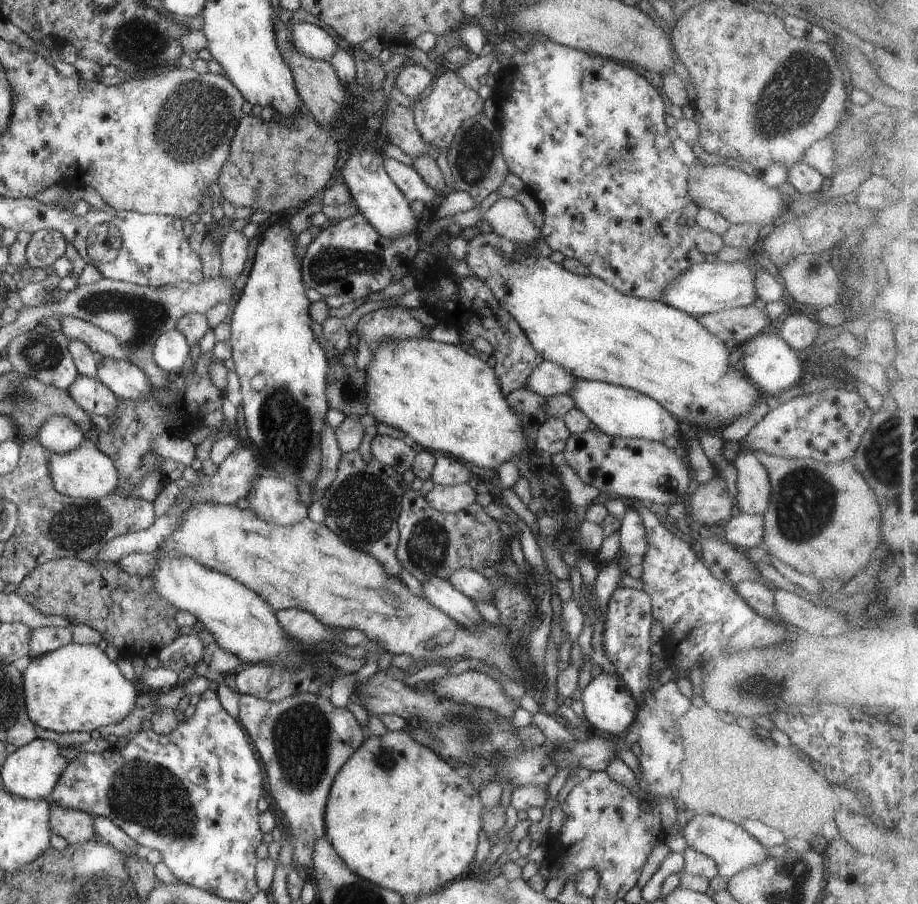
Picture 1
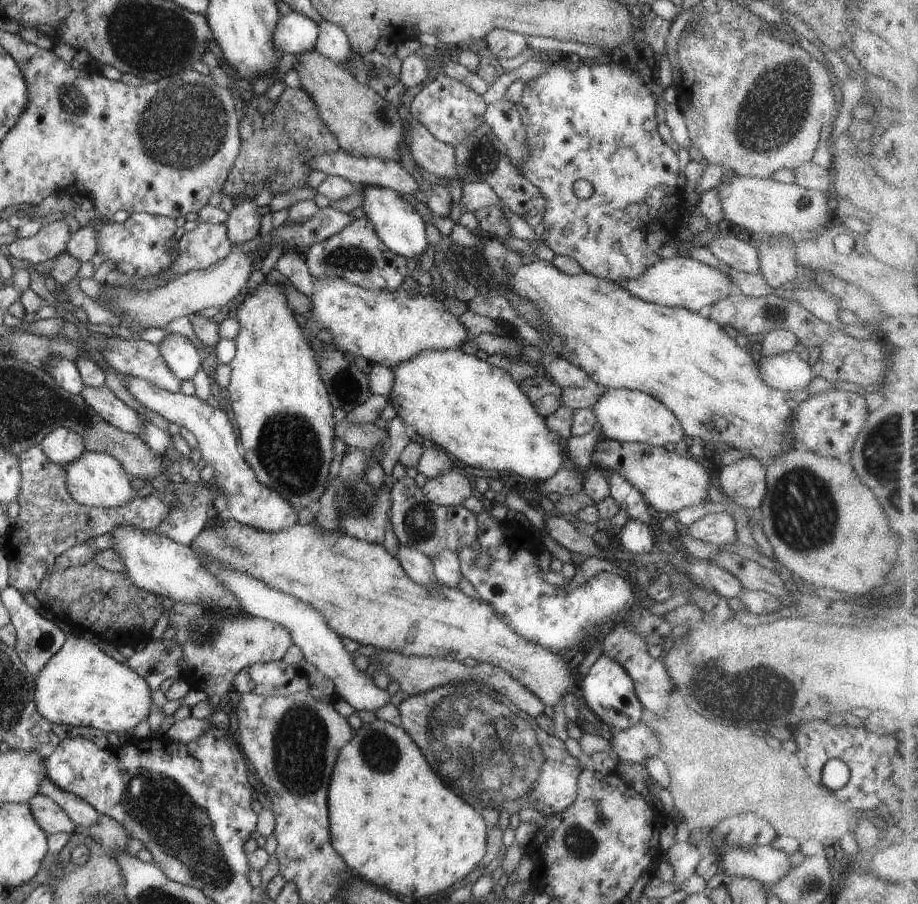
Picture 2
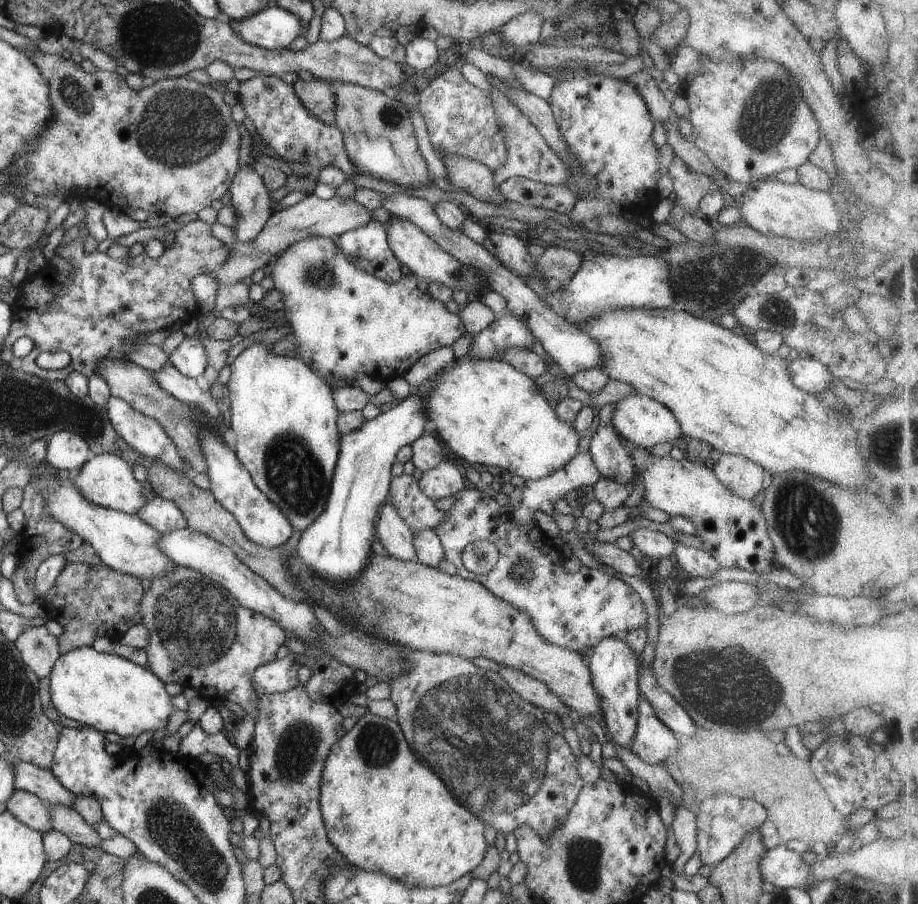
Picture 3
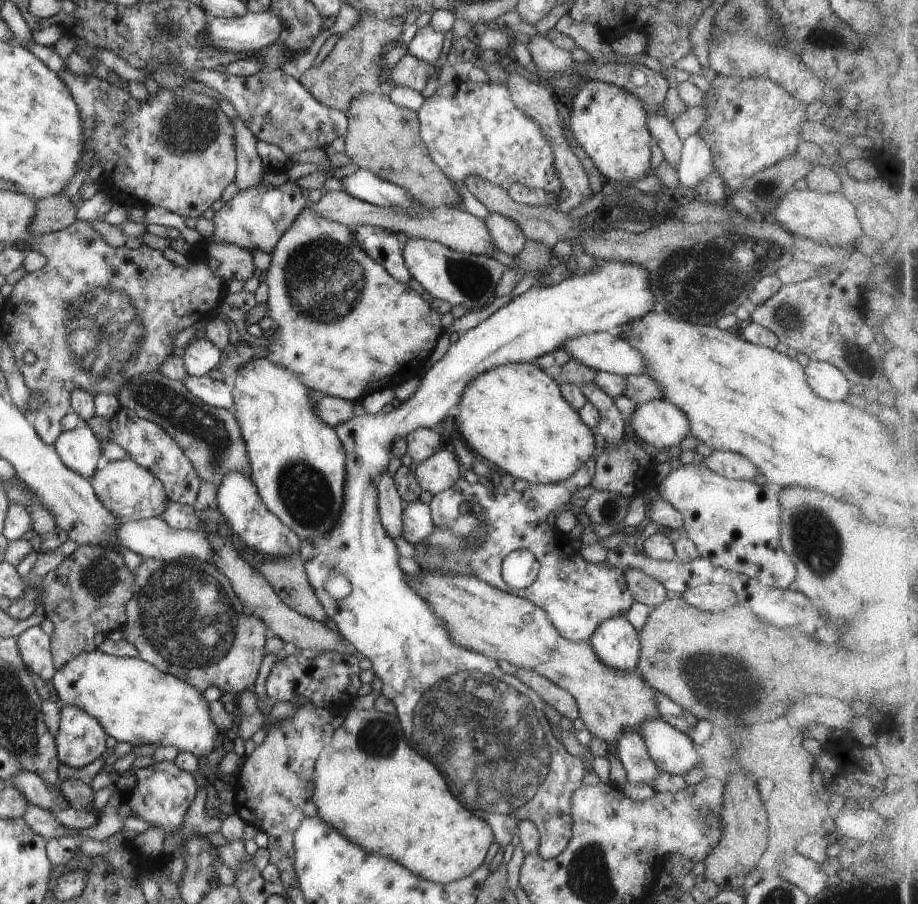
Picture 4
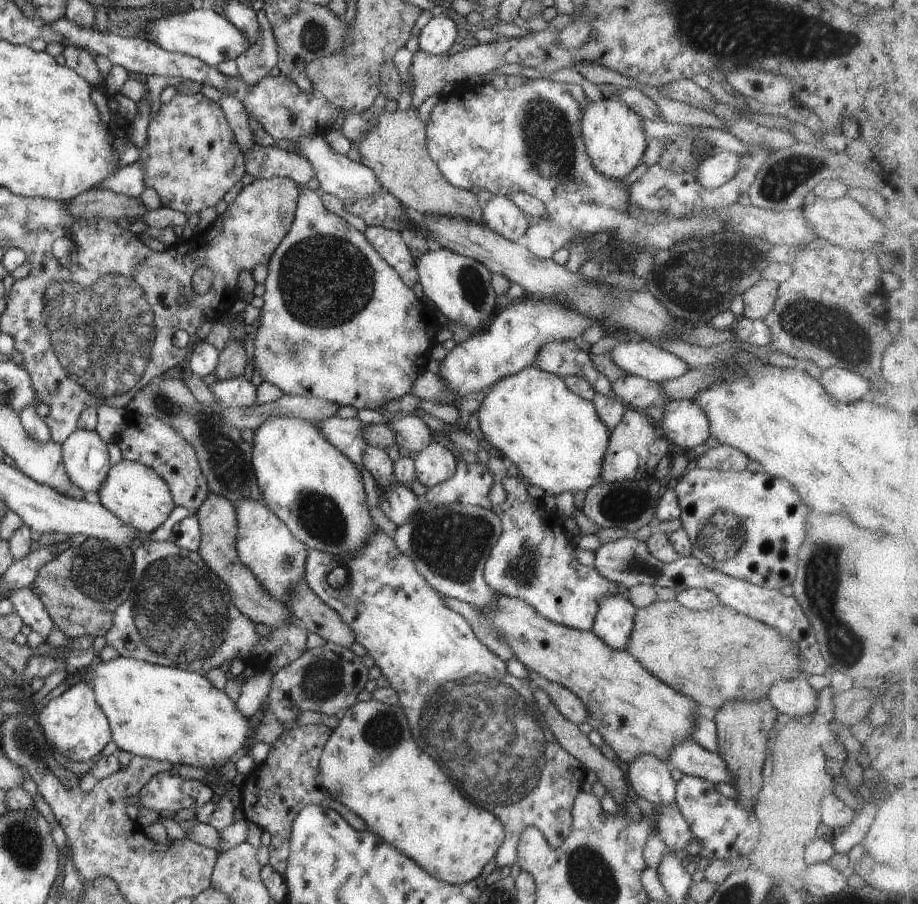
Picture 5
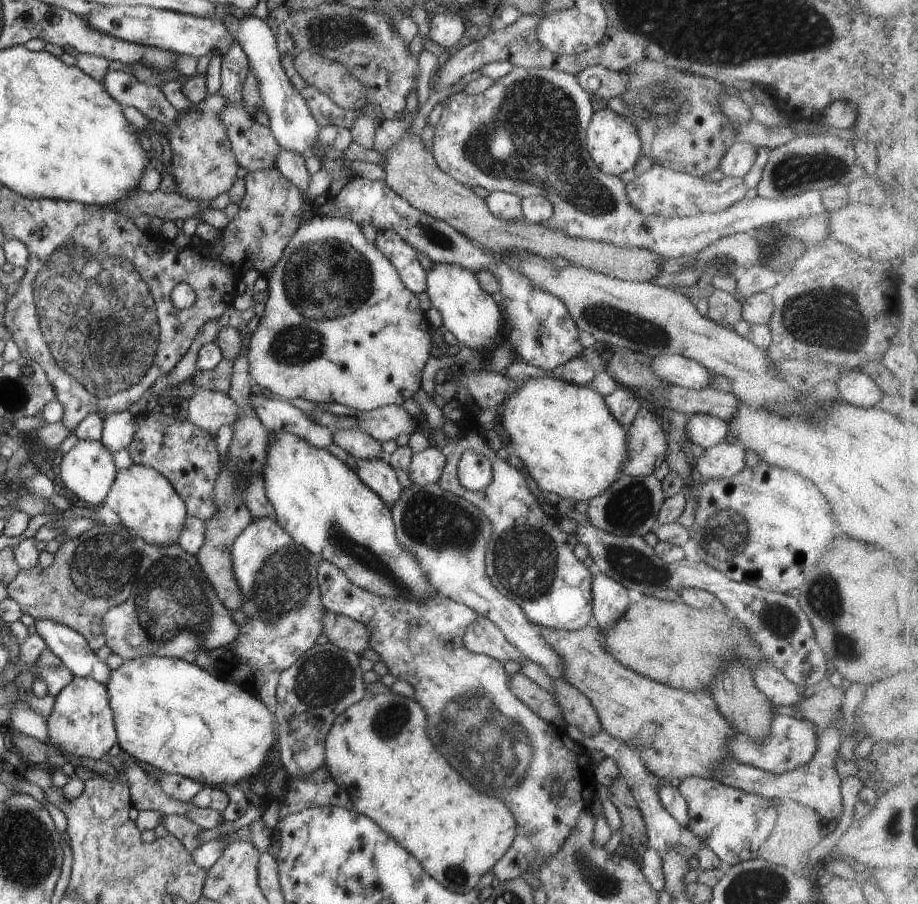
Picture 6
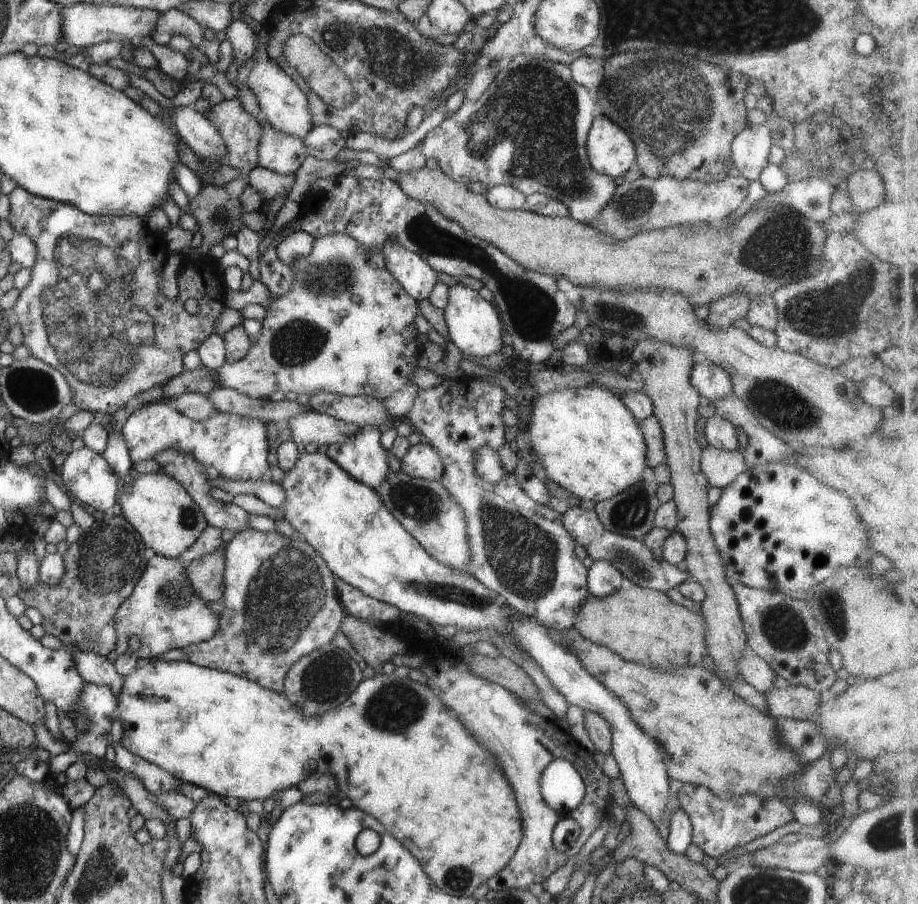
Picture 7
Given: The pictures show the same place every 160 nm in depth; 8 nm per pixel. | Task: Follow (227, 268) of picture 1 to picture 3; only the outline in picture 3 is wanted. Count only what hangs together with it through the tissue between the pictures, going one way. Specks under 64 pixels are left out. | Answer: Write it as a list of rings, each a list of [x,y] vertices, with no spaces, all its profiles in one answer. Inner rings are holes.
[[[243,166],[230,182],[230,205],[236,218],[236,242],[252,239],[272,213],[270,193],[259,175],[259,167]]]

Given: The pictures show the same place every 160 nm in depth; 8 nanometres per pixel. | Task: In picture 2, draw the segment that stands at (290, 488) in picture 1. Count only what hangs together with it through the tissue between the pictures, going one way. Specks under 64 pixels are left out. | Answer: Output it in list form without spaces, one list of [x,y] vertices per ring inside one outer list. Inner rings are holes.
[[[122,376],[121,384],[141,406],[156,412],[169,423],[173,422],[179,427],[186,428],[195,436],[201,458],[212,466],[212,474],[216,478],[218,490],[227,498],[222,517],[235,520],[239,525],[251,526],[261,532],[279,532],[279,530],[287,530],[296,524],[296,512],[289,506],[289,502],[286,502],[274,490],[257,482],[254,472],[245,462],[242,446],[237,446],[235,432],[224,411],[212,408],[206,402],[197,399],[195,395],[172,393],[139,377]]]

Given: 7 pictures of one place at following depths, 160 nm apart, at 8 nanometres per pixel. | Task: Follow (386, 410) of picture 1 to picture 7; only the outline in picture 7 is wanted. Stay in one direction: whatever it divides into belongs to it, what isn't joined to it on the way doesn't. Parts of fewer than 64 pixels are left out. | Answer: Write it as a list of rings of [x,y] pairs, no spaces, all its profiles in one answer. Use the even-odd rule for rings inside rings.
[[[592,384],[581,388],[555,390],[543,396],[535,395],[529,404],[529,410],[531,414],[525,435],[531,444],[531,450],[535,452],[545,470],[546,479],[579,499],[592,500],[595,503],[607,500],[623,492],[627,486],[637,484],[644,469],[649,468],[645,464],[645,438],[639,430],[635,416],[621,402],[621,398],[611,394],[608,389]]]

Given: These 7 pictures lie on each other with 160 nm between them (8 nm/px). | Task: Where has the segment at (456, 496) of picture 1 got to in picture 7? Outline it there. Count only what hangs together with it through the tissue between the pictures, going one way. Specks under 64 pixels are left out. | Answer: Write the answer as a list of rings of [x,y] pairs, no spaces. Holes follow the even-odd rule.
[[[415,444],[401,458],[401,472],[425,481],[435,481],[441,475],[442,464],[437,452],[427,444]]]

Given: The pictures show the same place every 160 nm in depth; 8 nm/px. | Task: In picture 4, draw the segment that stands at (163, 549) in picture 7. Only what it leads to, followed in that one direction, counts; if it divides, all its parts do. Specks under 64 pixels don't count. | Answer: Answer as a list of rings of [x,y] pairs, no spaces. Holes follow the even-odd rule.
[[[131,459],[115,460],[115,462],[102,460],[89,480],[97,500],[121,521],[158,518],[169,501],[161,482],[150,470],[135,464]]]

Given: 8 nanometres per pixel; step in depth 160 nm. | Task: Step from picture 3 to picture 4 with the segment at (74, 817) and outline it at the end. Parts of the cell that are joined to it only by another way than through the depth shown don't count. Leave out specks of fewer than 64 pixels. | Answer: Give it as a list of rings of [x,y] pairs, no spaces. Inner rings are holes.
[[[21,770],[10,778],[13,785],[32,805],[50,813],[68,808],[68,802],[60,791],[59,782],[48,785],[32,772]]]

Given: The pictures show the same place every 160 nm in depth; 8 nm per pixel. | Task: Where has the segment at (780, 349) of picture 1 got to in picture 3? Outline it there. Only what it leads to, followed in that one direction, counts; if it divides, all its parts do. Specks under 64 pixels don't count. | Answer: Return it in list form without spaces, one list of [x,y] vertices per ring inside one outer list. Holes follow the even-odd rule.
[[[800,355],[794,360],[784,360],[791,382],[803,392],[815,395],[828,388],[832,374],[818,360]]]

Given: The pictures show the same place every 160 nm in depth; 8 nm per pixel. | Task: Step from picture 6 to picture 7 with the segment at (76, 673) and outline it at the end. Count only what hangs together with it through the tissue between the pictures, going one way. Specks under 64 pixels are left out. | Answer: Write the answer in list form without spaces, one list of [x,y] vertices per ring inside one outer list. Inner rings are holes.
[[[63,647],[75,658],[75,666],[79,676],[83,678],[85,683],[95,684],[97,686],[107,686],[109,692],[115,696],[119,696],[121,688],[123,688],[123,677],[115,671],[112,664],[107,662],[106,658],[95,654],[95,652],[87,652],[87,650],[77,650],[77,648]]]

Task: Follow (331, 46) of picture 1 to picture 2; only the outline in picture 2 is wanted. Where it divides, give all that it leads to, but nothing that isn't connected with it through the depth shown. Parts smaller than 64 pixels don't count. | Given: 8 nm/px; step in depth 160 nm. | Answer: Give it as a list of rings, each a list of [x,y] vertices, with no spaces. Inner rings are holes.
[[[296,13],[280,15],[274,26],[272,41],[275,50],[294,55],[314,50],[318,25],[309,17]]]

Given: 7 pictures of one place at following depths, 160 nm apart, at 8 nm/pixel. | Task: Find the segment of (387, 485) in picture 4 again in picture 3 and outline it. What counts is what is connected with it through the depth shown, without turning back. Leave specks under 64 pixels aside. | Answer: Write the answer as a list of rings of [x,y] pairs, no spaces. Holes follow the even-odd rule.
[[[390,503],[381,504],[381,513],[374,524],[376,536],[390,557],[400,561],[416,560],[415,549],[412,545],[410,528],[399,518],[396,509]]]

